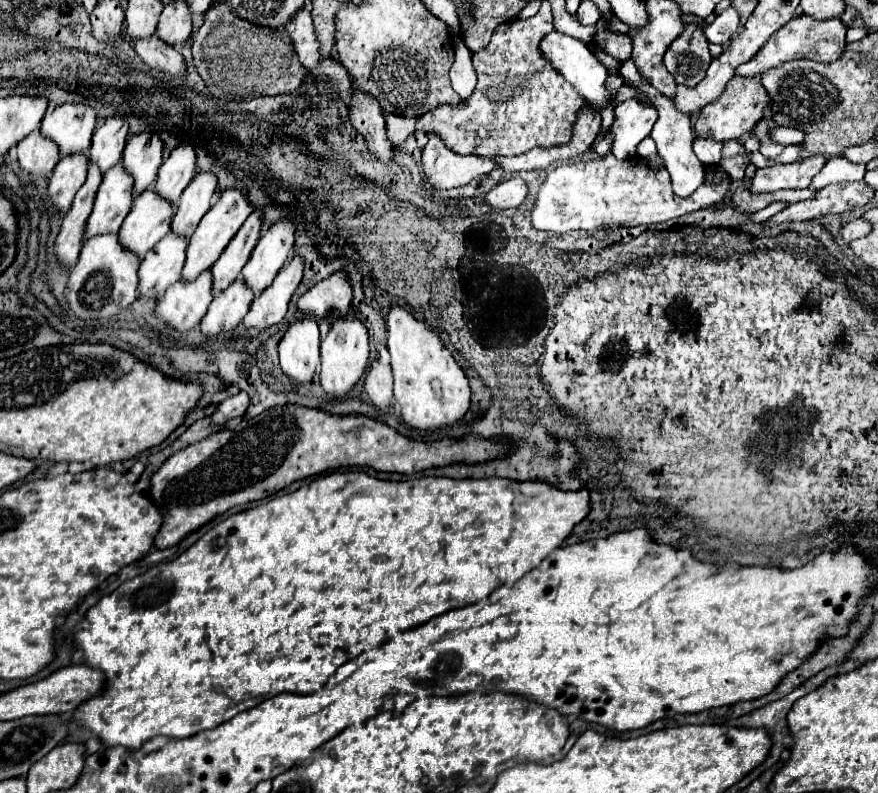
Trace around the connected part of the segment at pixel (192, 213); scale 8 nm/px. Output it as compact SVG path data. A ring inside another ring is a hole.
M200 171L184 189L178 201L178 211L172 219L172 231L190 237L198 227L200 219L204 217L204 213L212 207L212 201L216 197L216 187L218 187L218 177L214 173Z

